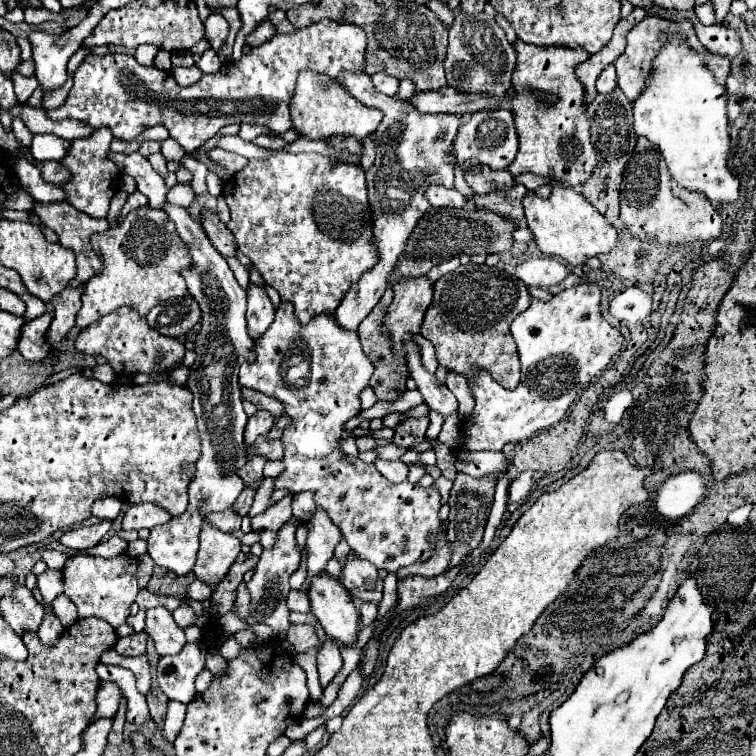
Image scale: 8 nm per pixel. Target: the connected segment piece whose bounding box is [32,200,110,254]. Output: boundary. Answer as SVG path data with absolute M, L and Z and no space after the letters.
M36 202L32 212L40 218L40 222L58 234L58 242L72 252L90 254L90 236L94 232L106 232L110 228L106 218L84 216L84 212L72 208L68 202Z

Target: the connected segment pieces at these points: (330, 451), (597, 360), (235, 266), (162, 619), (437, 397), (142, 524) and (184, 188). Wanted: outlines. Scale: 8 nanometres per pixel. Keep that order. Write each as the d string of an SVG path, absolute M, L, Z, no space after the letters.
M280 304L276 308L276 318L268 332L254 342L254 364L240 366L240 384L262 394L278 398L286 406L286 414L292 418L290 426L282 434L284 456L282 462L286 470L274 480L274 490L288 490L288 496L300 492L312 492L316 506L324 508L328 518L342 530L352 554L356 558L372 562L376 568L386 568L390 574L396 574L400 568L414 562L424 562L434 552L436 532L440 530L440 494L432 488L422 488L408 480L400 484L388 482L372 464L362 460L348 462L342 452L340 436L344 424L362 412L360 392L368 386L368 380L374 372L372 362L362 352L356 332L344 332L334 316L318 316L312 324L302 326L292 312L292 304Z
M580 284L556 294L550 302L532 300L530 308L522 312L512 322L512 334L517 345L521 363L522 380L516 390L502 390L486 372L480 372L476 380L468 380L472 394L476 398L476 410L470 416L470 434L460 434L456 440L456 450L502 450L504 444L524 442L534 432L558 424L574 398L588 388L592 378L596 378L622 350L624 336L610 326L600 312L600 288L596 284Z
M236 258L236 260L228 260L228 264L230 264L230 268L232 268L232 272L234 272L236 280L238 280L238 284L240 284L244 290L248 290L248 284L250 284L248 270L238 262L238 258Z
M150 608L146 612L144 632L148 636L152 636L158 656L178 654L186 644L184 630L180 626L176 626L172 612L166 608Z
M408 344L408 372L416 380L418 390L432 410L440 412L444 418L458 410L458 400L454 398L454 394L444 384L440 384L434 374L424 370L414 344Z
M138 504L136 508L128 508L122 520L122 530L142 530L142 528L154 528L162 526L170 520L168 512L164 508L156 508L154 504Z
M176 184L170 192L168 192L168 198L166 198L166 202L170 204L170 206L184 206L184 208L188 208L190 204L192 204L192 200L194 200L194 190L188 186L188 184Z

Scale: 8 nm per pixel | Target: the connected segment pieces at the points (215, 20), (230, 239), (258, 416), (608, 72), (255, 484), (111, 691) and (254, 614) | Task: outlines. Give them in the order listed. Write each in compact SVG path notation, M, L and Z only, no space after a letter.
M210 14L206 20L206 36L210 38L210 44L214 50L220 50L220 46L224 44L226 36L228 36L228 22L224 16L220 14Z
M202 212L202 226L204 226L204 232L210 238L212 246L222 256L226 256L226 258L236 256L236 238L226 228L226 224L220 222L220 218L216 218L212 212Z
M258 410L254 416L248 418L248 424L246 424L246 432L244 432L244 440L246 444L254 444L254 440L260 436L260 434L266 434L270 432L274 424L274 418L270 412L266 410Z
M614 66L606 68L606 70L600 74L596 86L598 86L598 92L600 92L600 94L612 92L612 90L616 88L616 70L614 70Z
M248 454L248 464L240 470L240 478L244 480L244 484L246 484L248 488L258 490L258 488L262 486L262 482L264 482L264 474L262 474L264 464L266 464L264 458Z
M102 682L100 692L98 692L98 712L96 712L96 720L98 718L114 718L118 712L118 702L120 702L122 690L112 684L112 682Z
M292 518L292 522L288 522L284 528L280 528L280 532L276 534L276 546L272 550L262 552L262 556L260 556L256 568L254 568L254 576L246 584L246 588L250 592L250 614L246 618L242 618L242 622L248 624L248 626L268 624L274 630L276 636L286 634L288 628L290 628L286 596L290 592L288 578L290 578L292 572L298 570L298 564L300 564L300 554L296 550L296 538L294 538L298 524L300 524L300 520Z

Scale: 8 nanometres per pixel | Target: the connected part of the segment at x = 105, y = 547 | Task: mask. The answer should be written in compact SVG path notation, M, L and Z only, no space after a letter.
M112 536L110 540L98 544L88 550L85 550L83 553L91 556L104 556L104 558L114 558L114 556L120 556L126 552L126 546L128 542L122 540L120 536Z

